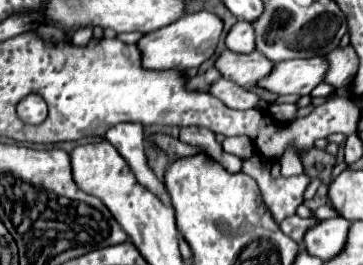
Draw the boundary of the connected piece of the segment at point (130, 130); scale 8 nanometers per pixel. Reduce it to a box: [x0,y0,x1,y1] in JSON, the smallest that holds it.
[105,124,171,206]

